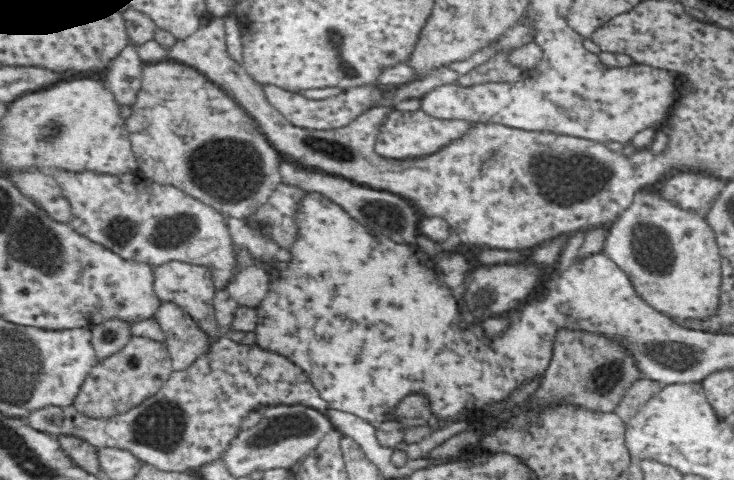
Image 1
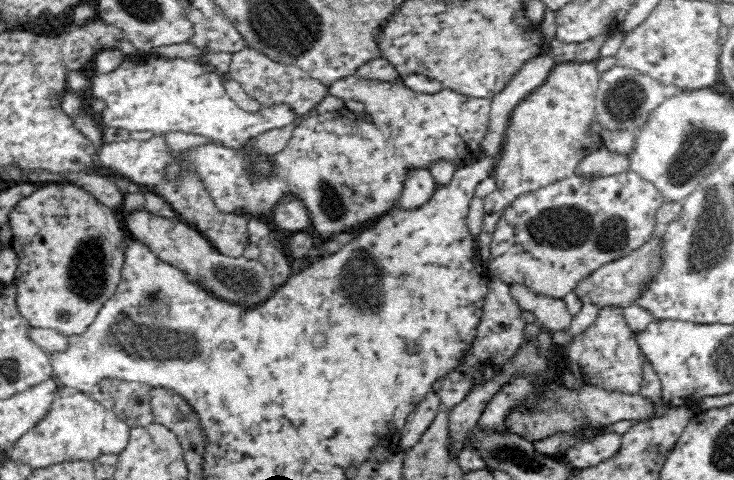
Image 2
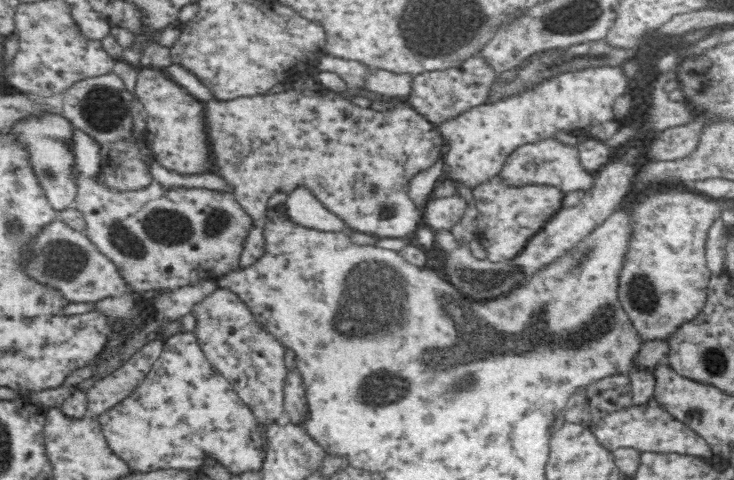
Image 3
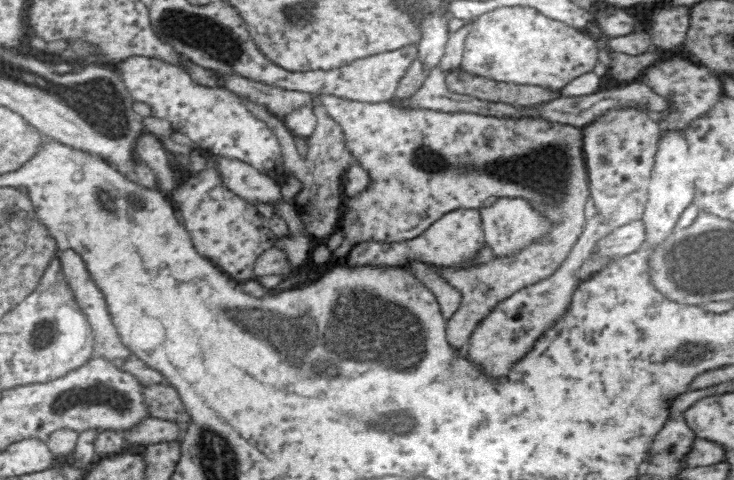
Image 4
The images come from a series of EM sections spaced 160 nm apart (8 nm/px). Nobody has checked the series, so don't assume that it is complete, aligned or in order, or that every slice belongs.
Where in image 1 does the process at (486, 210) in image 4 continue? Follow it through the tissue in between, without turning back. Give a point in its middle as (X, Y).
(150, 223)

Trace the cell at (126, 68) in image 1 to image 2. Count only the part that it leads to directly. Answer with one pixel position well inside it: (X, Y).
(625, 97)

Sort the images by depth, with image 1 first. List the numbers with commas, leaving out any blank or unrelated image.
1, 2, 3, 4

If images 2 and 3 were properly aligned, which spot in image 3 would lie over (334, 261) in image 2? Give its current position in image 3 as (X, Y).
(399, 261)

